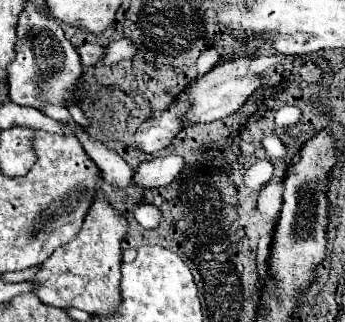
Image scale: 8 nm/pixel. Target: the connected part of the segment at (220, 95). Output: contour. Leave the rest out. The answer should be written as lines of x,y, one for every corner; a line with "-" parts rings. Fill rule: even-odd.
237,57
225,63
215,65
213,71
209,71
207,75
199,77
197,81
193,81
183,93
191,99
193,107
191,111
185,115
185,125
193,125
193,123
207,123
207,121
215,121
215,119
223,119
233,115
237,109
241,109
245,105
245,101
265,85
263,77
259,73
251,73
249,71
249,63
253,57

